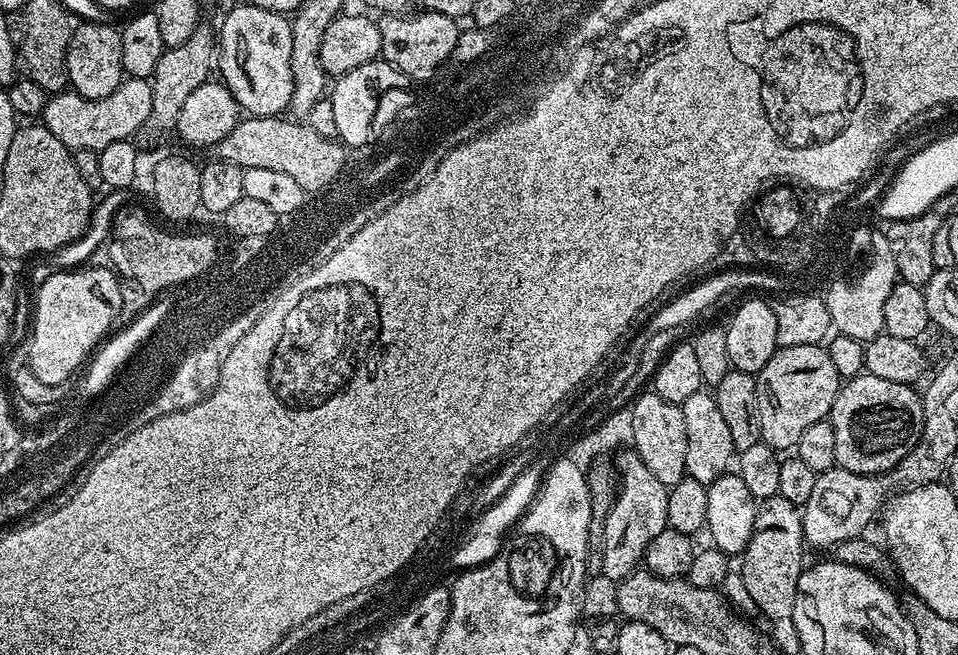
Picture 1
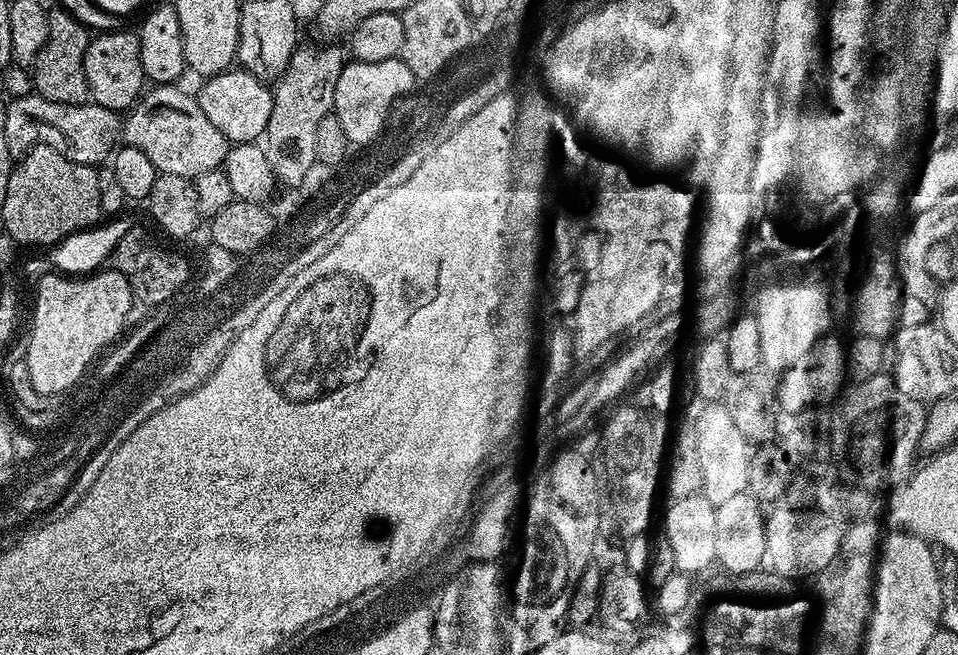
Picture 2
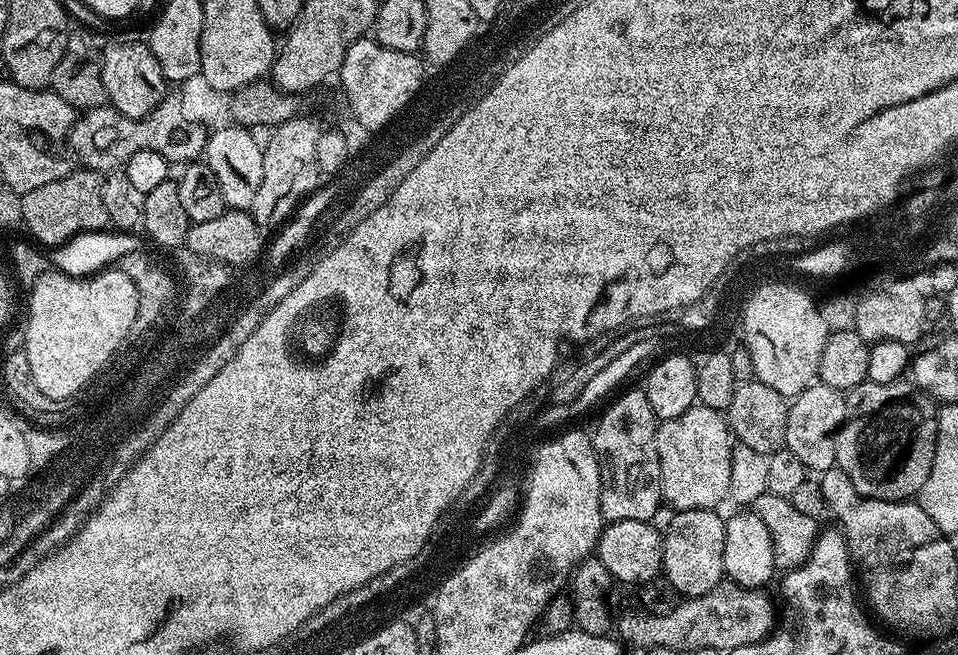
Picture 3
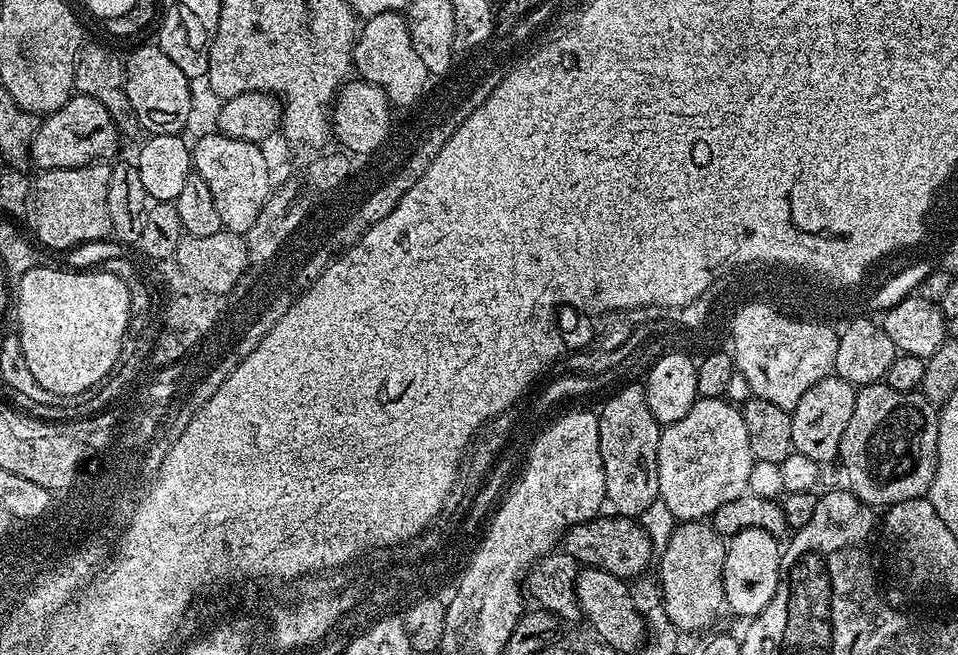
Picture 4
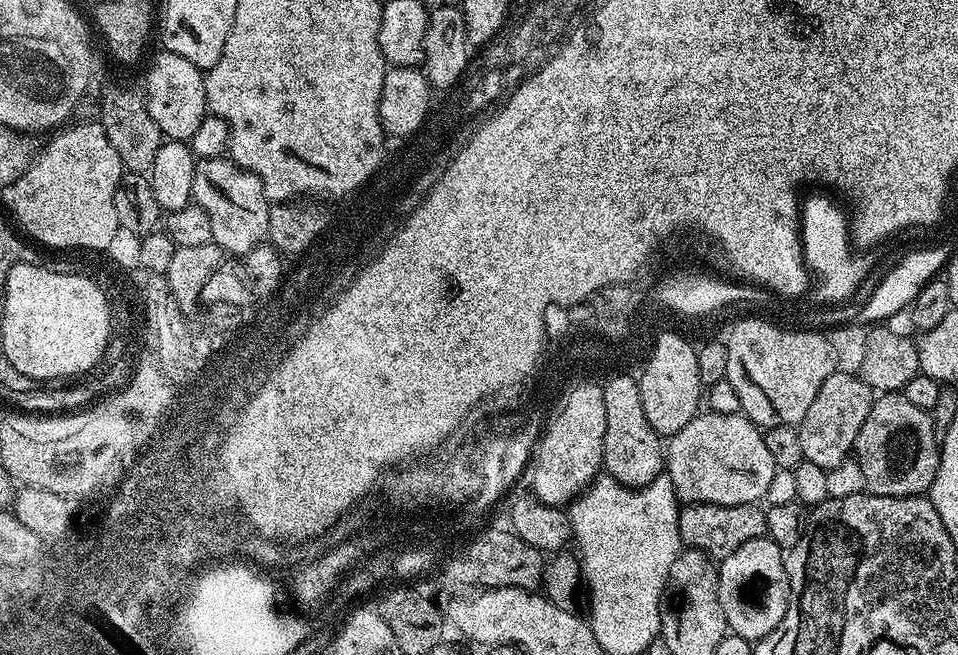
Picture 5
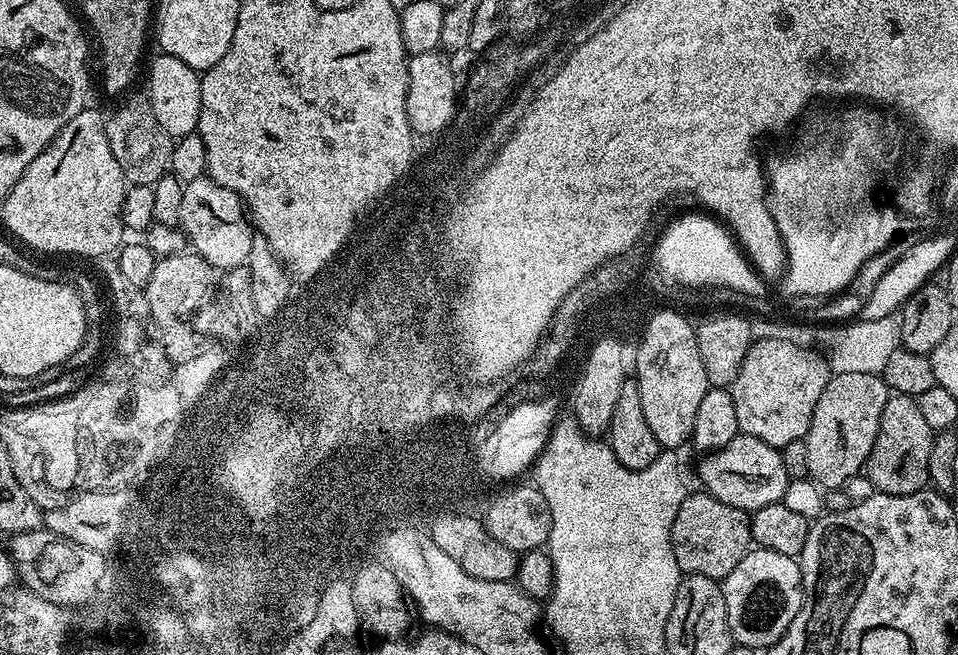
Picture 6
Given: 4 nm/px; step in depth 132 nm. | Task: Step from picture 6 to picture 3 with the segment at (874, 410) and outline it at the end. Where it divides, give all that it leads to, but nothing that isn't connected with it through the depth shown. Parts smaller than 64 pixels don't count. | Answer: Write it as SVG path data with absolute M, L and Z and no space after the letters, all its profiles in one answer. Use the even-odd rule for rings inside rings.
M813 382L788 405L786 442L784 447L808 467L809 473L819 474L836 467L836 431L848 414L845 393L819 382Z

